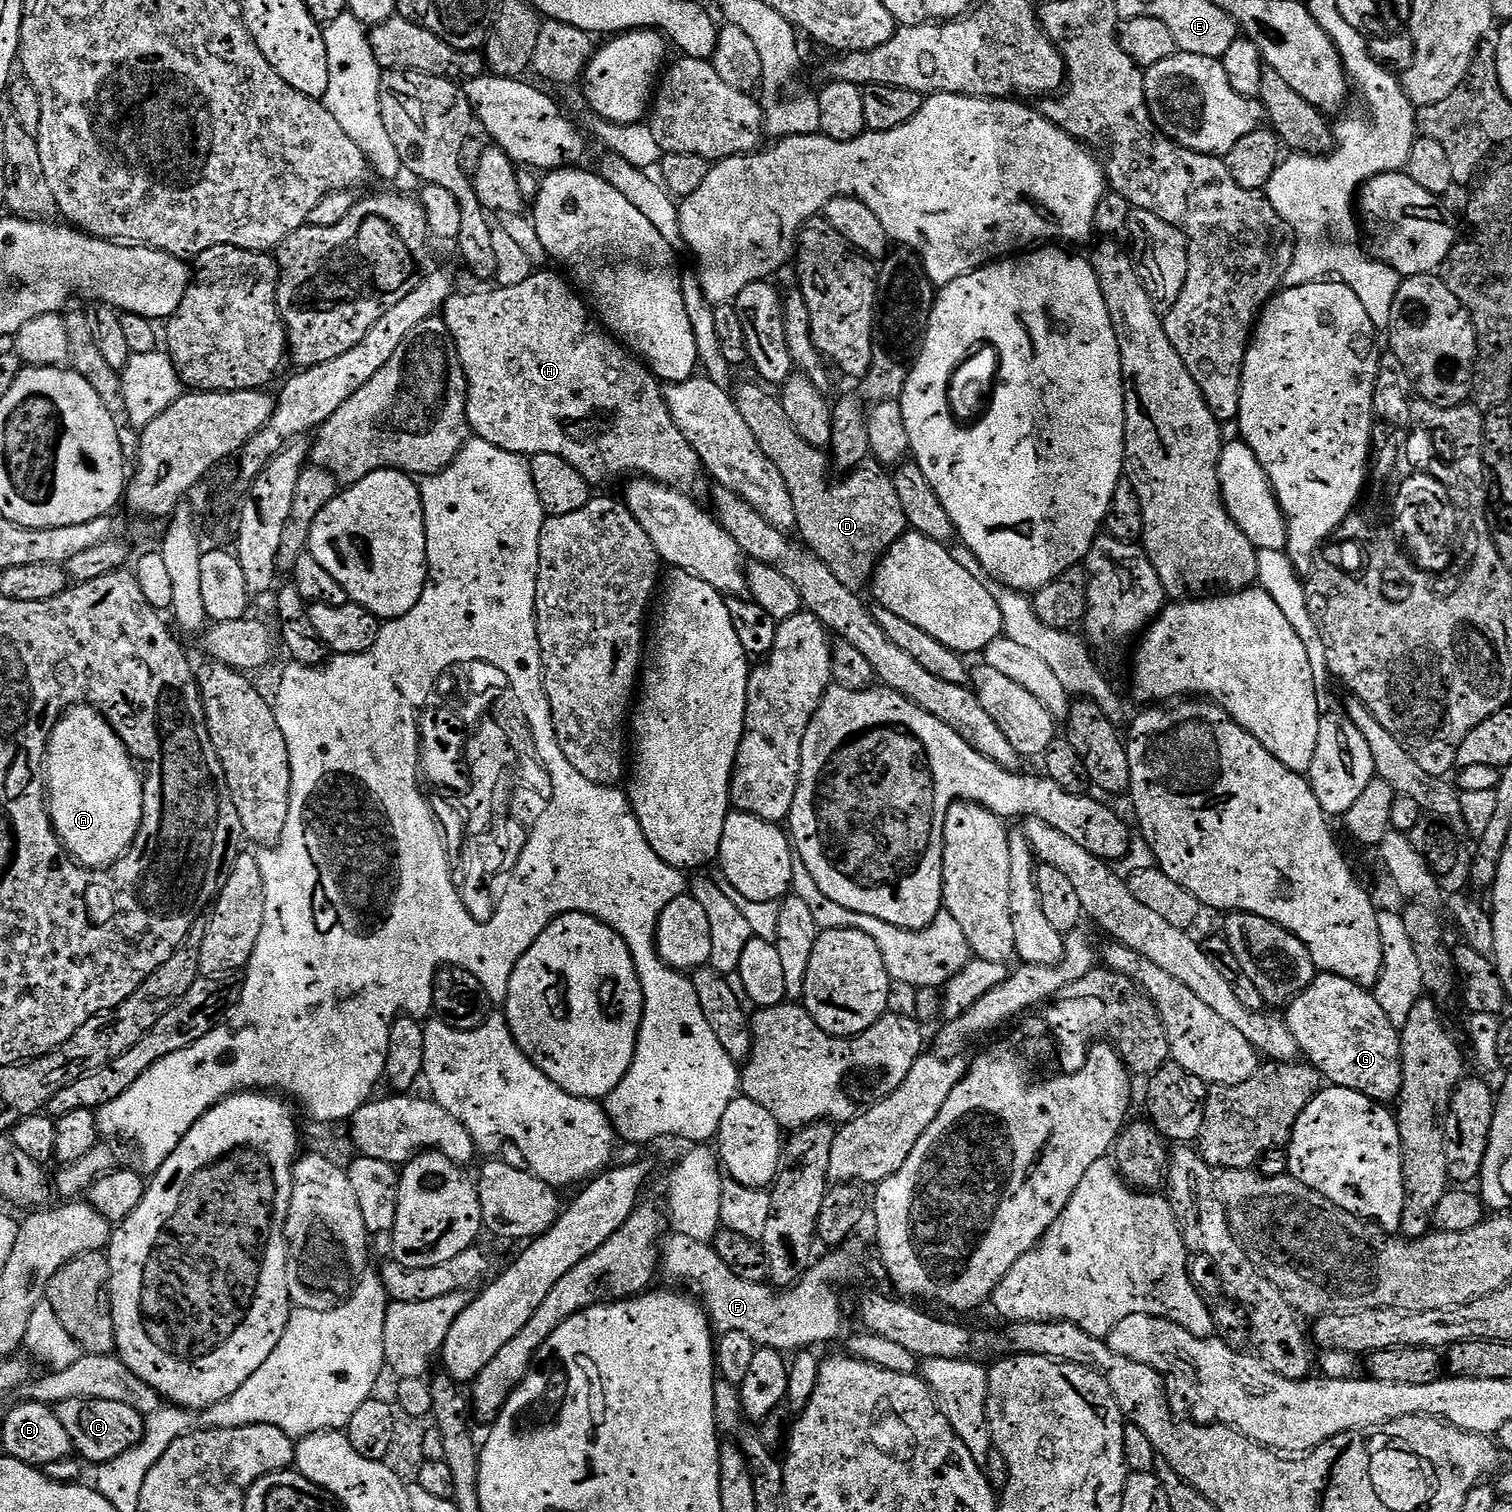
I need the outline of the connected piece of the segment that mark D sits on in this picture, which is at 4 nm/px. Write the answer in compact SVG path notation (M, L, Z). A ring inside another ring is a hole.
M740 384L734 388L734 399L738 406L738 414L746 418L746 426L750 426L750 434L762 446L762 454L778 466L778 474L782 474L782 482L786 482L786 490L790 492L790 502L794 504L796 515L795 531L800 532L799 539L815 554L819 560L830 566L830 574L842 582L842 586L851 592L859 593L860 588L867 589L876 571L881 556L895 540L900 539L908 528L906 518L902 514L902 502L898 502L898 492L894 490L891 475L875 459L865 458L859 465L831 484L828 481L830 460L821 449L810 446L794 426L790 426L790 418L786 418L786 410L782 410L779 395L767 392L767 387L756 384Z

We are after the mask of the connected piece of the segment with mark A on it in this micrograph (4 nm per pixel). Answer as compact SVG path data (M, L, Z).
M73 706L60 717L48 739L44 779L48 817L64 851L85 868L107 869L128 851L144 817L144 780L136 773L134 757L103 714L92 706Z

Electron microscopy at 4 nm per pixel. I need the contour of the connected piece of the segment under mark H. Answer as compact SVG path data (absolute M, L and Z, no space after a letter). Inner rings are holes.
M533 271L522 282L496 286L493 292L468 292L465 296L454 294L447 300L442 309L442 318L448 327L450 343L456 349L456 359L462 369L466 385L466 414L467 427L473 428L479 439L490 442L507 452L519 452L525 458L537 456L539 452L558 454L588 479L589 485L596 486L603 482L607 476L620 476L623 472L639 474L649 480L656 480L659 484L667 484L670 488L688 490L688 487L702 476L702 465L694 446L686 442L686 434L678 430L674 418L664 401L664 388L661 381L617 337L609 334L594 319L589 305L584 304L576 297L576 292L560 276L552 272Z

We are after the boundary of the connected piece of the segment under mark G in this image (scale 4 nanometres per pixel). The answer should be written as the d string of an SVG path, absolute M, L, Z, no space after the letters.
M1320 974L1308 987L1287 1001L1287 1008L1290 1034L1294 1034L1294 1042L1298 1042L1303 1059L1313 1064L1329 1085L1349 1088L1381 1102L1392 1102L1399 1097L1402 1090L1400 1033L1397 1025L1386 1018L1386 1010L1378 1006L1375 995L1365 985L1355 984L1341 976Z

